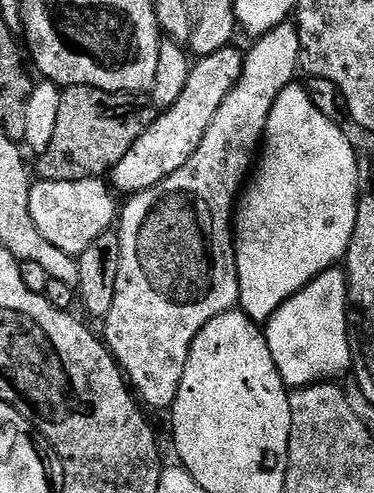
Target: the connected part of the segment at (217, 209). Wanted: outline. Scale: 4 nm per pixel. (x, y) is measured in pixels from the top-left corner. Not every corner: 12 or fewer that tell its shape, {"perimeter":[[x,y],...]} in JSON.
{"perimeter":[[287,22],[257,37],[200,150],[120,208],[104,343],[173,409],[196,334],[239,307],[232,217]]}

